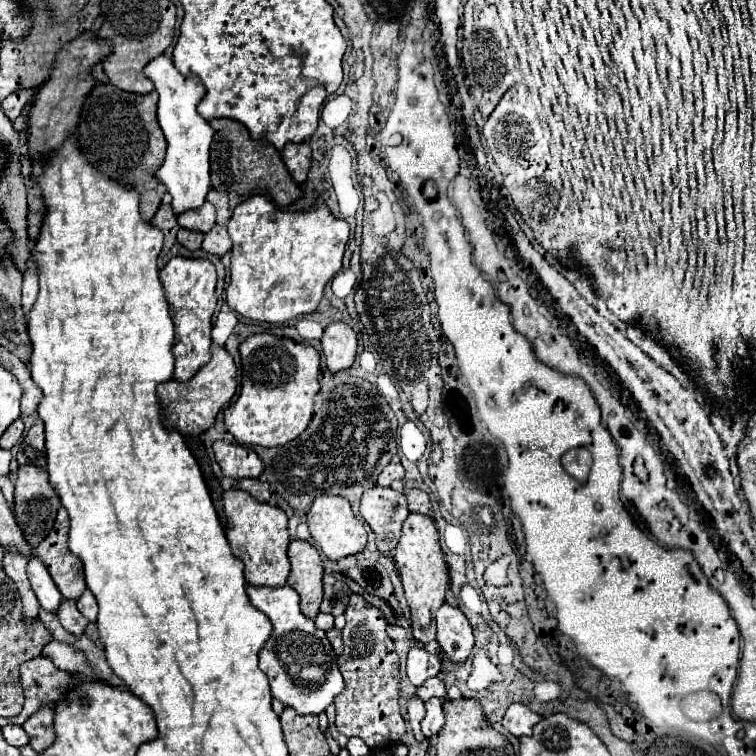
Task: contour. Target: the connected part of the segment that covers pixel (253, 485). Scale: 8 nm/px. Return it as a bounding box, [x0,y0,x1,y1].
[236,479,272,501]

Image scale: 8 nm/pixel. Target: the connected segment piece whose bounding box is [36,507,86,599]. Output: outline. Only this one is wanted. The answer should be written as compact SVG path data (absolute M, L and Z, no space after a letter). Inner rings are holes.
M62 507L58 511L52 533L36 547L36 557L40 557L48 567L62 597L78 599L86 591L86 581L82 559L74 557L68 549L68 529L70 517Z

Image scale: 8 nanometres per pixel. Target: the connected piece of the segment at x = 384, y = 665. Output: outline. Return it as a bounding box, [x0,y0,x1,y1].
[334,595,406,749]

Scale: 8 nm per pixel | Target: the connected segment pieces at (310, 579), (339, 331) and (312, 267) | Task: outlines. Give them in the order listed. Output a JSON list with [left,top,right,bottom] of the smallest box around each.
[[288,541,322,619],[322,321,358,373],[226,195,348,323]]

